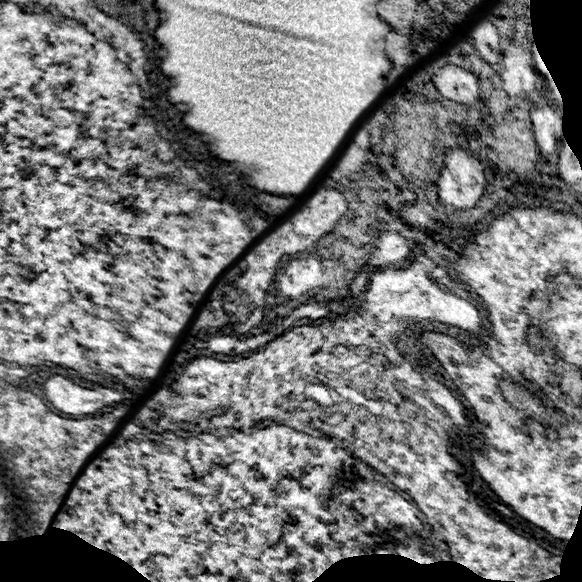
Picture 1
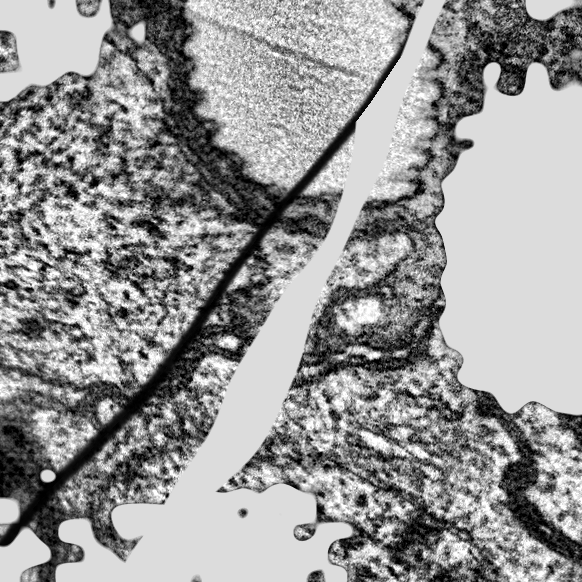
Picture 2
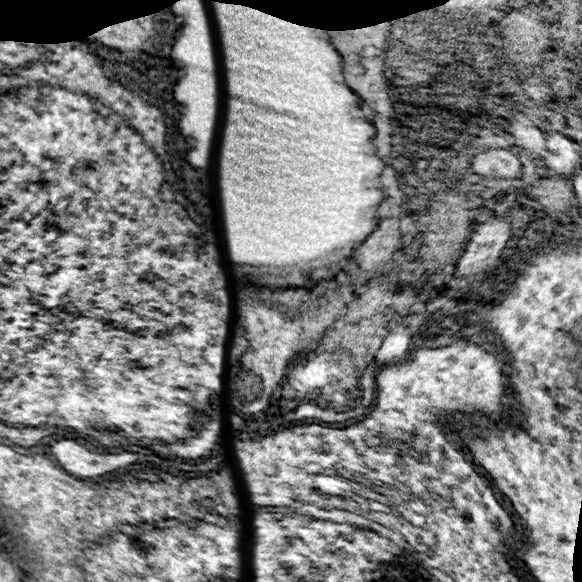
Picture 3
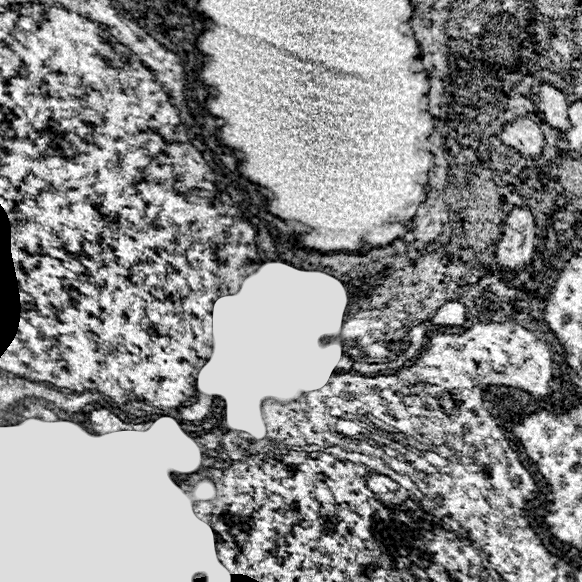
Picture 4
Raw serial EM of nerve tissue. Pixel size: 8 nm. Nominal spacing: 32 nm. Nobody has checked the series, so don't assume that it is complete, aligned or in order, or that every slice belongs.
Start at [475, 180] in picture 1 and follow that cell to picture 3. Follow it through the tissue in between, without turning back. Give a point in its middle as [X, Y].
[488, 242]

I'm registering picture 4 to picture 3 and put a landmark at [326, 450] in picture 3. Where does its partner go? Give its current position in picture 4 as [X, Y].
[351, 397]

